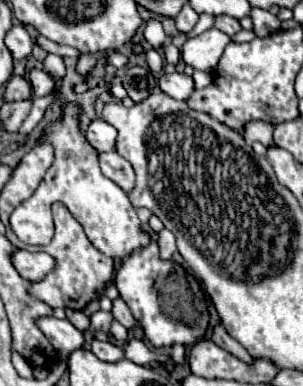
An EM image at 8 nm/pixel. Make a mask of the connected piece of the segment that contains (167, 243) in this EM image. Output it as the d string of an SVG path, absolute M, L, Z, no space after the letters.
M163 229L163 231L159 233L157 243L159 243L159 257L165 259L165 261L171 259L173 253L177 251L177 247L175 247L175 237L173 237L173 233L167 231L167 229Z

